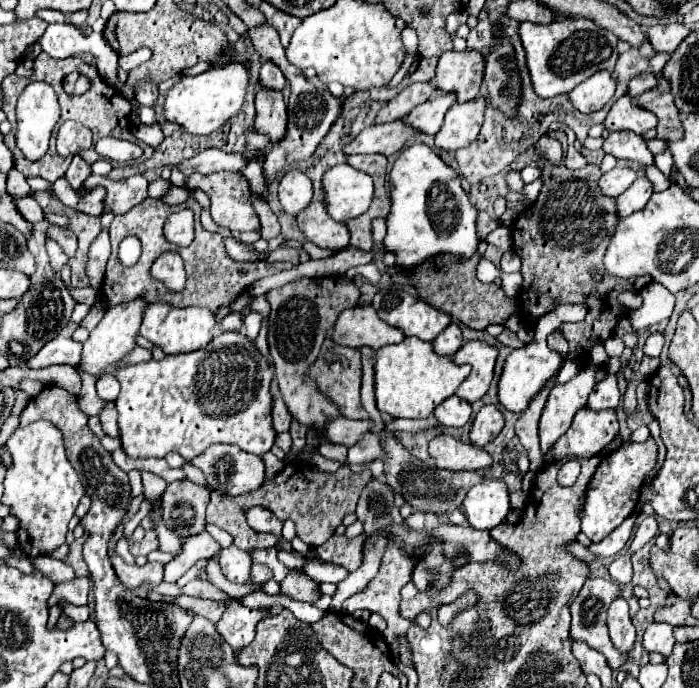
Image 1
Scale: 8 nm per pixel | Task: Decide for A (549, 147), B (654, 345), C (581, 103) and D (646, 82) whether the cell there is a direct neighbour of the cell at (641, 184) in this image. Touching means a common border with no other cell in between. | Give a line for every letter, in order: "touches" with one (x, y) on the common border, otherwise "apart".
A: apart
B: apart
C: apart
D: apart

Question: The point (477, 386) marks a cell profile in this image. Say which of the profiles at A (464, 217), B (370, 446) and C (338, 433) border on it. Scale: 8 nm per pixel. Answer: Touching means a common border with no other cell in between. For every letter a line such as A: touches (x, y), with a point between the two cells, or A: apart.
A: apart
B: apart
C: apart

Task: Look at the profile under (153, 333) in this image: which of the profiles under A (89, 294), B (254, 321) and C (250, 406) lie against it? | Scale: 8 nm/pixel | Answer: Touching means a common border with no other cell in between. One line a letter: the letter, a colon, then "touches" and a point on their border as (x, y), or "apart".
A: apart
B: apart
C: touches (195, 350)

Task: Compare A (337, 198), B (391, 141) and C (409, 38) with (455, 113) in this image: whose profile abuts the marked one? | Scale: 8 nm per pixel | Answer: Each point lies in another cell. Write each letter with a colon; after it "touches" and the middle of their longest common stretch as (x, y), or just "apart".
A: apart
B: apart
C: apart

